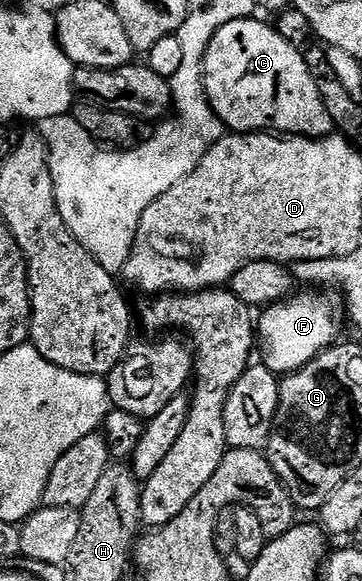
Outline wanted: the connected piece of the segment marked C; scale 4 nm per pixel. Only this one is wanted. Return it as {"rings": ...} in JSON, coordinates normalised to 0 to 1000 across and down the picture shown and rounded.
{"rings":[[[713,29],[688,33],[655,33],[652,36],[630,36],[630,43],[619,43],[602,52],[575,77],[575,91],[564,98],[564,146],[569,148],[569,165],[586,188],[597,194],[597,201],[613,210],[616,220],[633,222],[646,229],[776,229],[782,234],[843,232],[848,236],[887,236],[909,232],[925,224],[917,201],[906,201],[906,188],[895,188],[895,174],[884,174],[884,153],[873,153],[873,139],[862,133],[862,126],[845,110],[843,93],[826,83],[812,81],[796,71],[785,71],[785,64],[773,64],[765,45],[721,40]]]}

